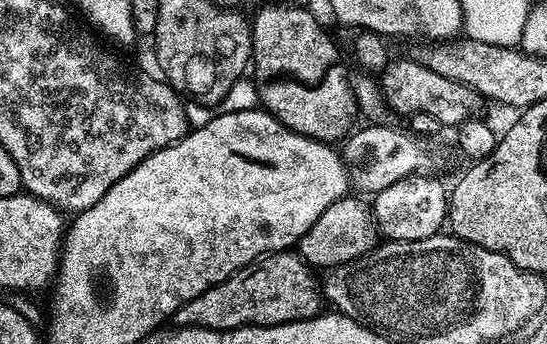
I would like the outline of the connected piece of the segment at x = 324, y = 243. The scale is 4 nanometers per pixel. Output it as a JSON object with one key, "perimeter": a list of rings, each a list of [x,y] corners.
{"perimeter":[[[348,196],[337,200],[337,204],[329,204],[321,216],[317,216],[317,224],[301,236],[297,244],[297,253],[308,267],[323,266],[322,268],[334,268],[343,266],[358,258],[364,258],[370,254],[380,241],[379,227],[375,224],[375,216],[370,205],[362,202],[362,197]]]}

